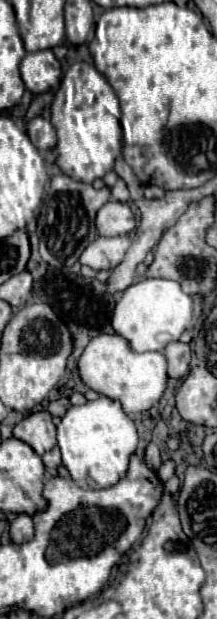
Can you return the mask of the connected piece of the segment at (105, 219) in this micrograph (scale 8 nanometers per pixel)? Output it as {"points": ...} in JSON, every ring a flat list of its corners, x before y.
{"points":[[110,200,108,204,104,204,104,208,100,208,96,216,96,228,100,236,130,234,136,228,134,212,130,210,128,204]]}

